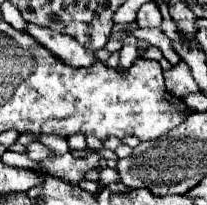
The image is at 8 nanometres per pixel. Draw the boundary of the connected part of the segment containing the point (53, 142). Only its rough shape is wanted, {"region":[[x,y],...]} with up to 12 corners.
{"region":[[38,136],[52,154],[66,154],[68,142],[60,136]]}

